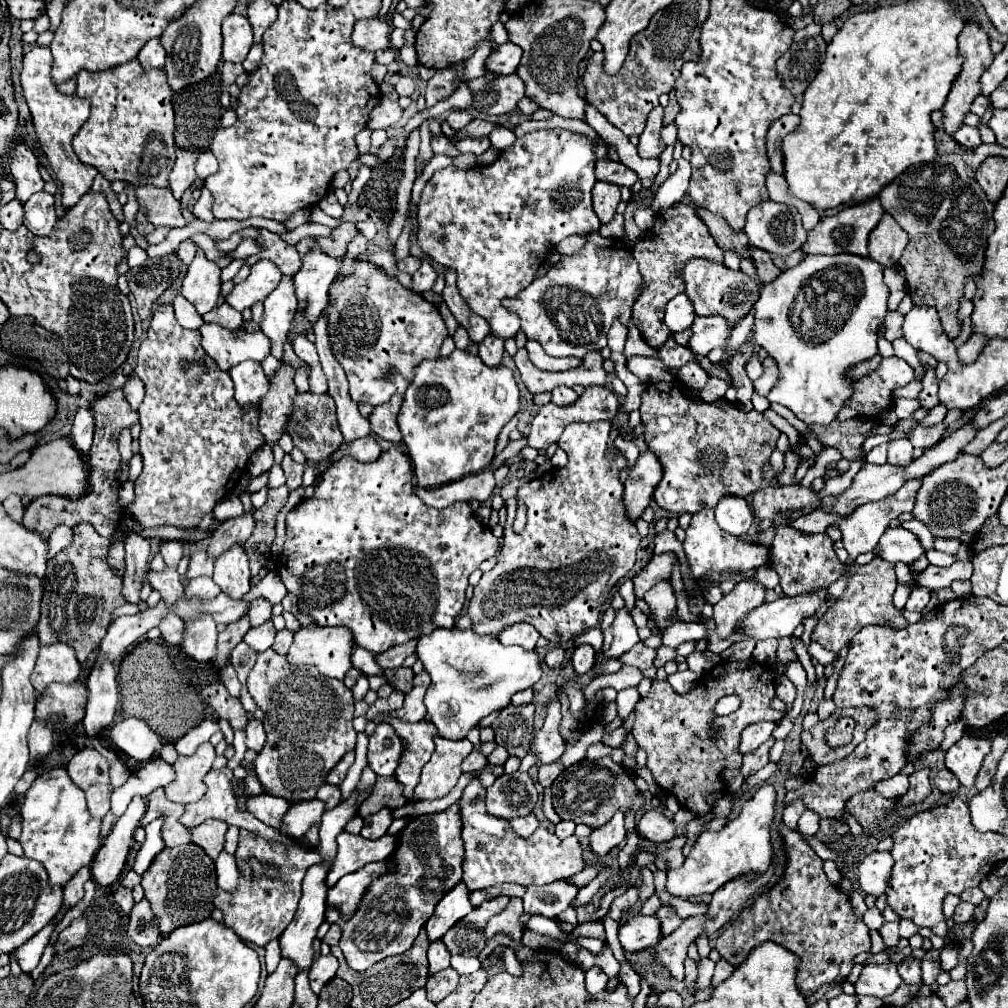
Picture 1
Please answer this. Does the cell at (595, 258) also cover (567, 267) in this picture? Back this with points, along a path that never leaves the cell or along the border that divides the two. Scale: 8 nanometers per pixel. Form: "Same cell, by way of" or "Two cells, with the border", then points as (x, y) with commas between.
Same cell, by way of (581, 261)

